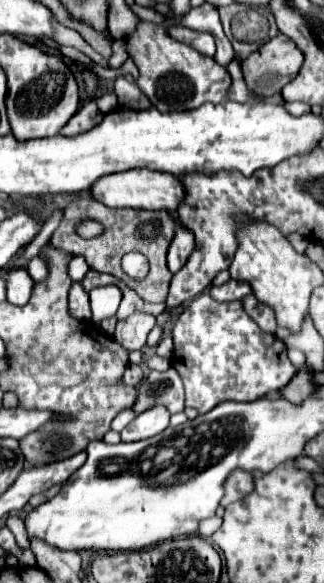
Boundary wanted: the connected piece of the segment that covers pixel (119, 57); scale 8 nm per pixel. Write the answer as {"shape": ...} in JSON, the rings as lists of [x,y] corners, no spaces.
{"shape":[[[115,40],[115,42],[113,42],[113,50],[115,50],[115,54],[111,56],[109,66],[111,66],[111,68],[121,68],[123,62],[129,58],[127,52],[125,52],[125,44],[121,44],[121,40]]]}

